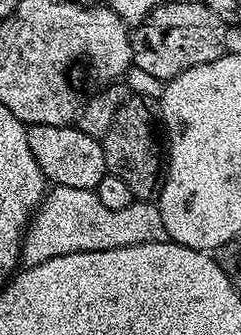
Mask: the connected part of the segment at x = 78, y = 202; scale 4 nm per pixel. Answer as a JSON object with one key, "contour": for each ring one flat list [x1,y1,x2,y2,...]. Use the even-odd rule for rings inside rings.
{"contour":[[54,186,33,212,21,240,21,259,30,267,55,257,80,251,123,249,144,243,164,243,169,239,156,202,134,201,127,209,107,209,96,191]]}

